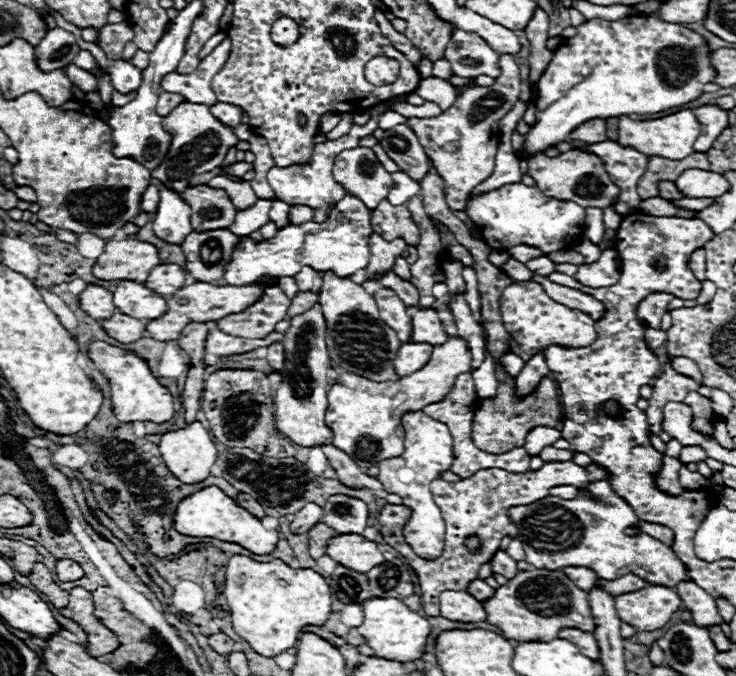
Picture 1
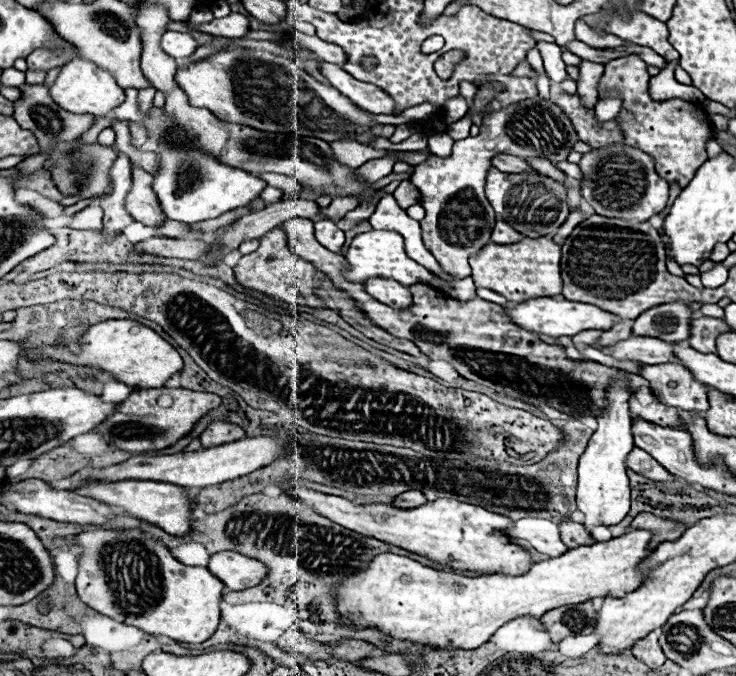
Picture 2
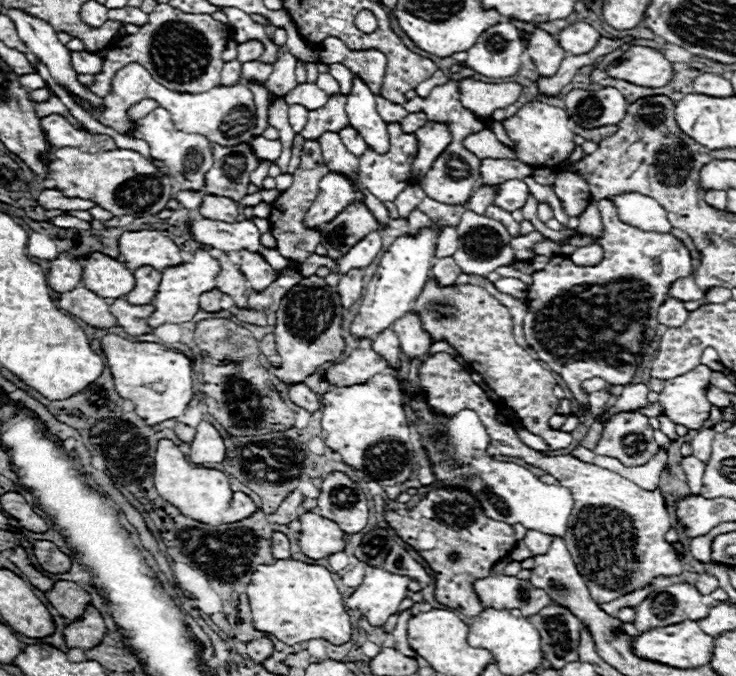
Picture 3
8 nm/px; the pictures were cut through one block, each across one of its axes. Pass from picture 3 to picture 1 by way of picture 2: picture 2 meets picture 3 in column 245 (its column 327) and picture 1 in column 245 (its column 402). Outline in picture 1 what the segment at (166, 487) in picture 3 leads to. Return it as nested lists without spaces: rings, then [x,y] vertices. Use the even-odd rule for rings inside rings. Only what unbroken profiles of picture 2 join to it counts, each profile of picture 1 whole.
[[[208,486],[200,492],[192,494],[190,498],[184,498],[178,504],[178,510],[174,516],[174,528],[184,536],[218,538],[224,542],[234,542],[234,544],[240,544],[242,548],[246,548],[254,554],[260,554],[260,556],[270,554],[280,540],[278,530],[264,528],[260,518],[256,518],[254,514],[250,514],[242,506],[236,506],[236,502],[216,486]]]

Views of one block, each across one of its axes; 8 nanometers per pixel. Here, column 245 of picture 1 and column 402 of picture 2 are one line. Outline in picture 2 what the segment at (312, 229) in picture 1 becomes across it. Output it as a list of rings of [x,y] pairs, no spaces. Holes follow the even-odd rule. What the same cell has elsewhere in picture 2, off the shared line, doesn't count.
[[[372,230],[372,232],[358,234],[352,240],[350,248],[346,250],[344,258],[348,262],[348,268],[344,270],[344,278],[348,282],[360,282],[360,284],[364,284],[370,278],[392,278],[392,280],[396,280],[396,282],[400,282],[404,286],[408,286],[408,284],[428,284],[432,288],[440,288],[442,286],[444,292],[450,290],[450,286],[446,282],[440,284],[440,280],[434,278],[432,272],[428,272],[424,266],[416,264],[414,260],[410,260],[406,256],[406,252],[404,252],[404,240],[396,232]]]

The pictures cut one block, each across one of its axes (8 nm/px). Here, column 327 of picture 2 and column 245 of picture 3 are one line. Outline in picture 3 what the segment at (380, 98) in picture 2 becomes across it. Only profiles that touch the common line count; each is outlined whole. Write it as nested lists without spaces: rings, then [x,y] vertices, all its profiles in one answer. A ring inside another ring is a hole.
[[[260,60],[244,62],[242,64],[242,78],[256,80],[256,82],[266,82],[266,78],[272,74],[272,70],[274,70],[272,64],[264,64]]]

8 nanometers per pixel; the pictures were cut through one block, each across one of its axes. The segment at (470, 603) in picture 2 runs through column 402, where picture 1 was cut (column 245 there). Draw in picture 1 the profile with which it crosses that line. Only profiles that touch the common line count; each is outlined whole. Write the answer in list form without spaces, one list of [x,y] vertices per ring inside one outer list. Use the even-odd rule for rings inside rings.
[[[232,556],[228,566],[226,566],[226,584],[224,584],[224,594],[232,612],[232,628],[238,636],[242,636],[254,652],[260,652],[260,656],[276,656],[288,648],[292,648],[298,640],[298,634],[304,626],[320,626],[328,620],[330,614],[330,604],[332,604],[332,592],[326,580],[316,574],[310,568],[300,568],[292,570],[288,564],[282,560],[272,560],[268,564],[250,560],[248,556]]]

